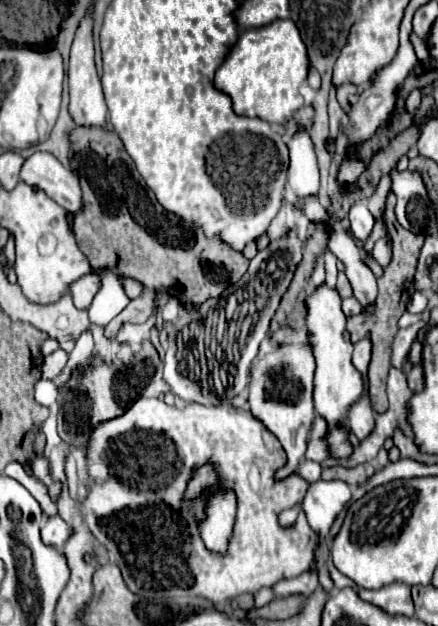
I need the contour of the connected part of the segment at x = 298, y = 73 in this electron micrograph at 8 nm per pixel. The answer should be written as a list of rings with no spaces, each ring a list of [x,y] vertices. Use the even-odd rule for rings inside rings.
[[[276,19],[270,25],[246,29],[240,33],[238,43],[232,47],[224,63],[216,71],[216,87],[230,95],[234,103],[234,111],[238,115],[246,117],[260,117],[274,125],[284,125],[294,113],[298,113],[304,105],[304,99],[300,95],[300,85],[306,81],[310,69],[308,61],[308,49],[304,49],[304,41],[300,37],[300,31],[296,29],[296,23],[292,19]]]

